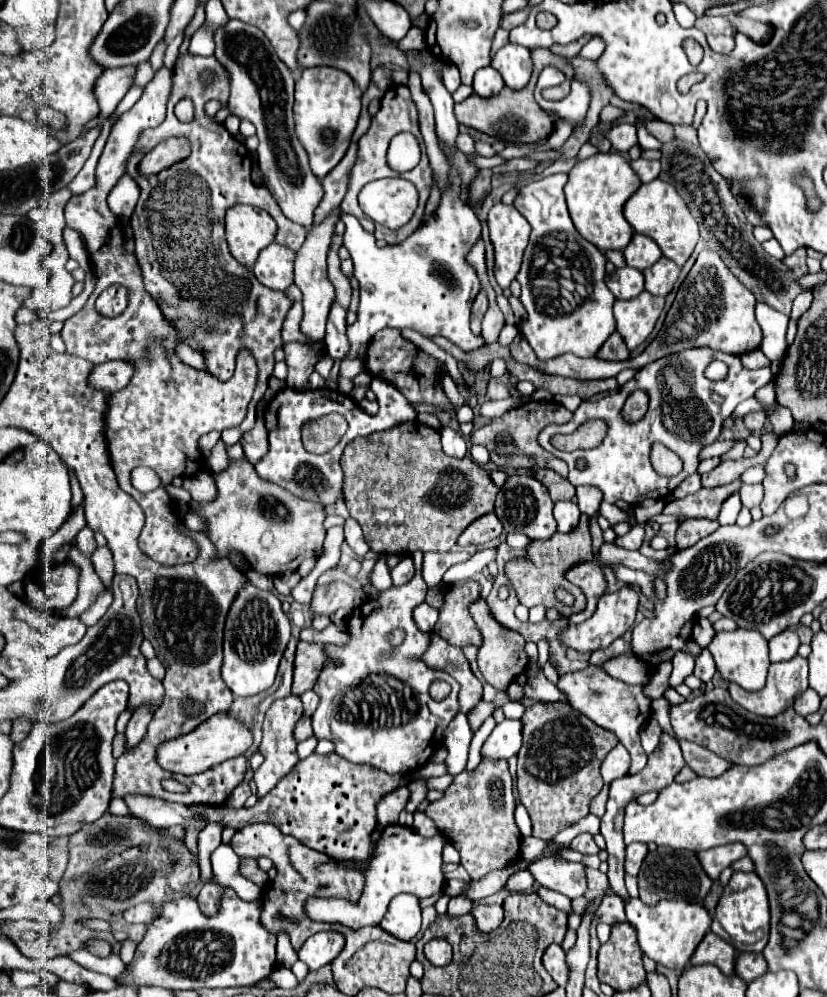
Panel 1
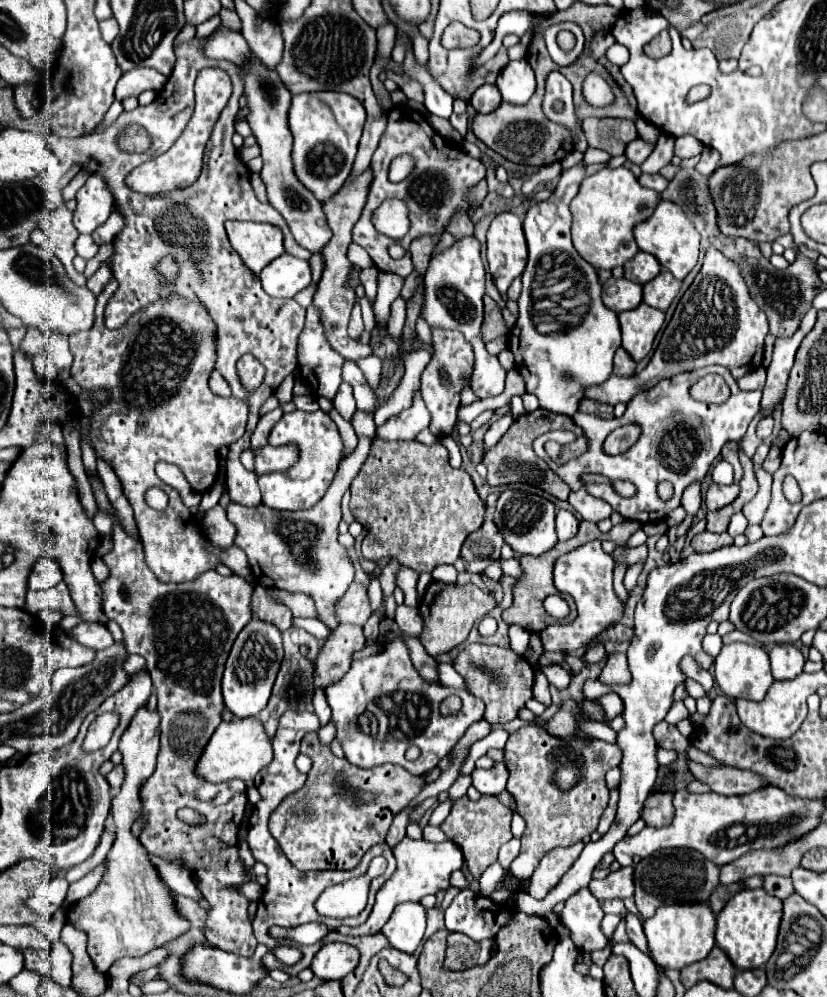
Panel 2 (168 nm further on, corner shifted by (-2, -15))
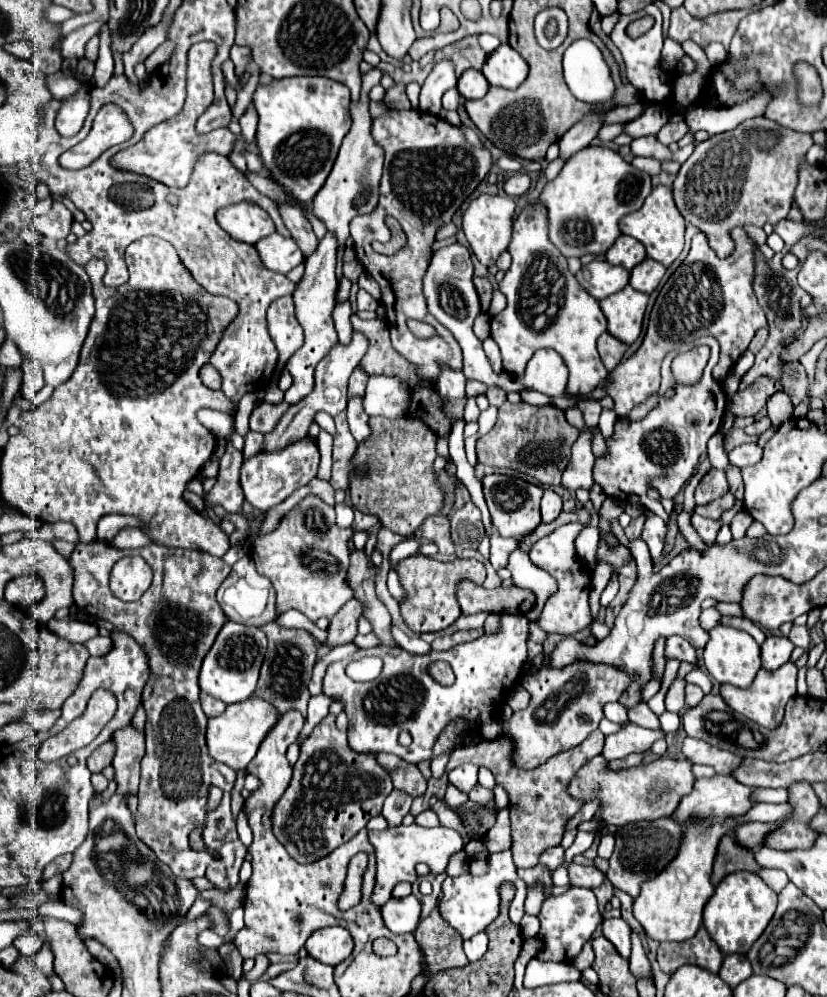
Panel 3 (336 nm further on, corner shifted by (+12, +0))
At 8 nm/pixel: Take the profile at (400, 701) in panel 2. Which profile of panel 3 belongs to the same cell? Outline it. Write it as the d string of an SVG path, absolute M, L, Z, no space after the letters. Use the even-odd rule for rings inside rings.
M502 615L502 627L496 635L482 635L470 643L460 643L454 645L448 651L432 651L428 655L410 655L408 651L400 649L400 647L386 647L386 645L378 645L378 647L370 647L370 649L358 649L354 655L350 655L348 659L336 661L326 669L326 677L324 677L324 685L322 685L322 693L326 697L332 697L340 703L344 703L344 713L350 719L348 725L348 745L352 751L356 753L394 753L400 759L408 761L408 763L420 763L432 757L432 745L438 737L438 733L444 729L446 723L450 723L452 719L458 717L468 717L470 709L486 699L490 699L492 689L498 685L498 681L506 681L508 677L516 677L524 663L528 661L526 655L526 641L528 641L528 625L530 621L524 615ZM364 655L376 655L384 661L384 669L382 675L376 681L370 683L356 683L352 679L348 679L346 675L346 665L354 659L360 659ZM434 661L446 661L452 665L454 675L456 675L456 683L450 687L444 687L440 683L434 681L434 677L428 673L428 665ZM400 731L408 731L412 735L412 745L402 747L398 743L398 733Z

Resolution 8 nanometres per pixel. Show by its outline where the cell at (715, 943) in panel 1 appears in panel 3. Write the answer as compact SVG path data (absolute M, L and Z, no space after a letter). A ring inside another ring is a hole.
M700 927L694 939L682 943L660 943L658 947L658 963L660 969L672 975L682 965L698 965L710 973L718 973L722 965L722 953L718 945L712 941L708 931Z

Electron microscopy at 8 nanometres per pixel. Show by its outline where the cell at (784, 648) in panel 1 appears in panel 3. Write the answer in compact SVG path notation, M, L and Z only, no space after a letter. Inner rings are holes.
M768 635L762 643L762 667L774 671L790 661L794 643L784 635Z

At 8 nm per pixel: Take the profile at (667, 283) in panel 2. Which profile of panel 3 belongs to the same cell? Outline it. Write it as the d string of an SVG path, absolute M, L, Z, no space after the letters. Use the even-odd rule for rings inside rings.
M644 259L630 271L630 285L642 293L652 293L658 287L664 273L666 273L664 265L660 265L654 259Z

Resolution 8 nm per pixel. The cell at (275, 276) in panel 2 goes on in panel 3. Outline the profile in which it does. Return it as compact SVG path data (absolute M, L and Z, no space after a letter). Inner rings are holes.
M272 233L270 237L258 241L256 251L266 269L282 275L286 275L290 269L304 261L300 247L292 239L286 239L278 233Z

